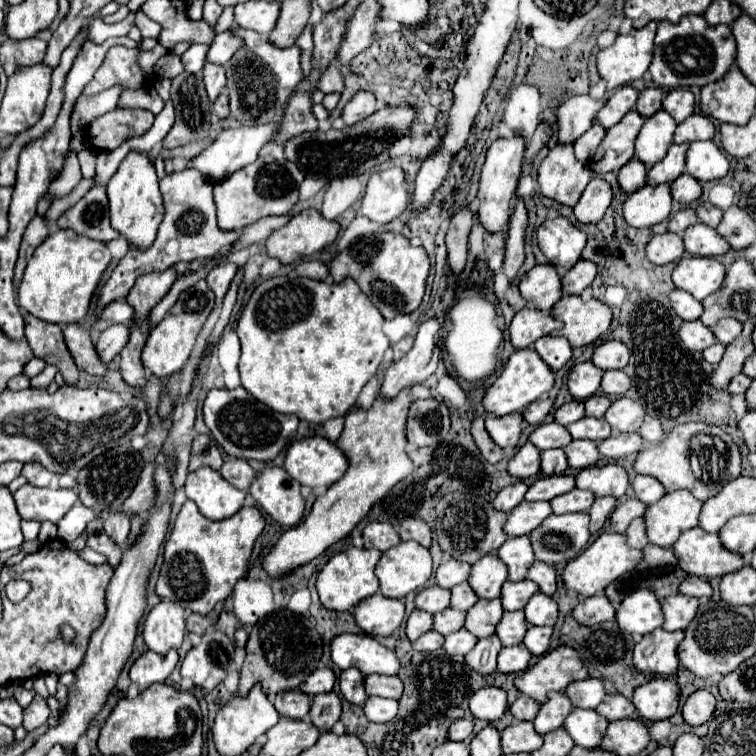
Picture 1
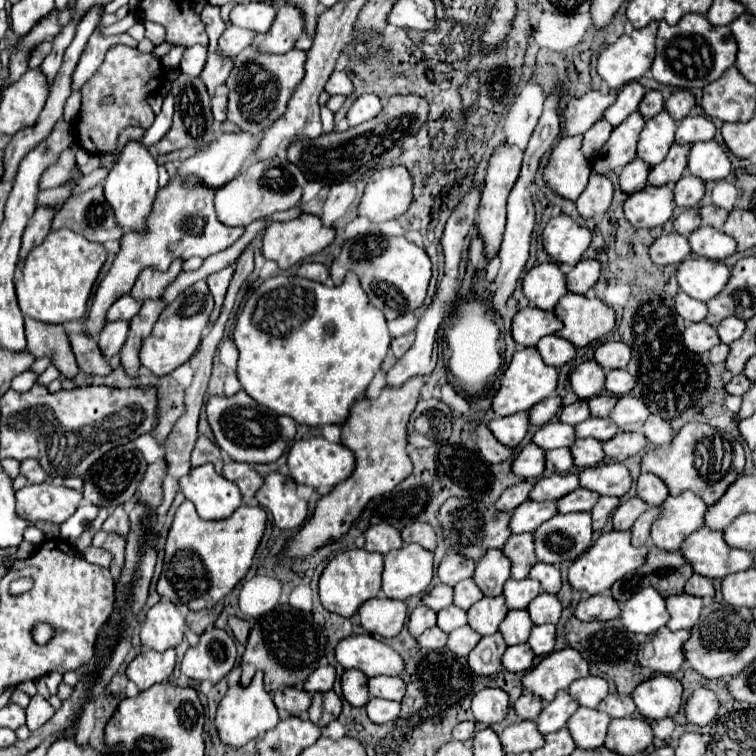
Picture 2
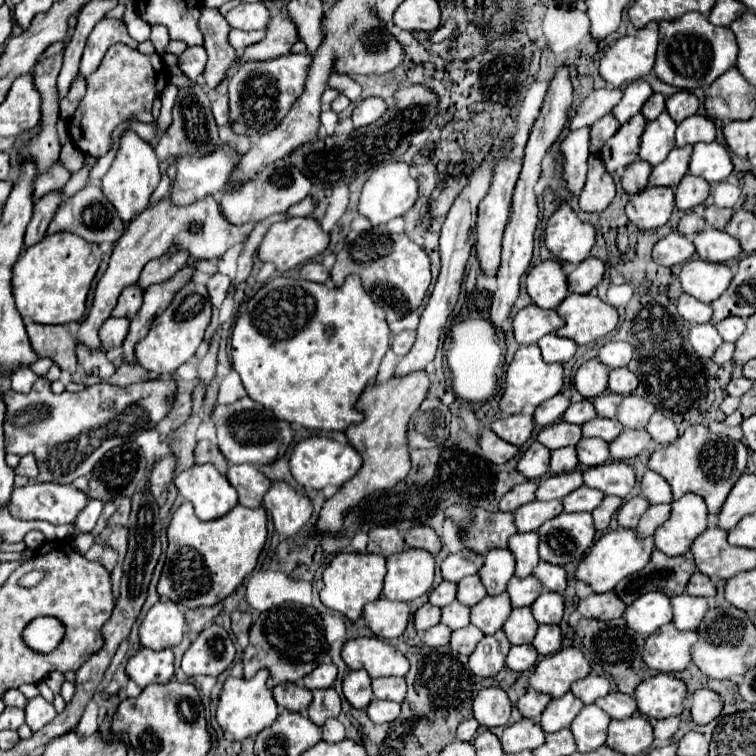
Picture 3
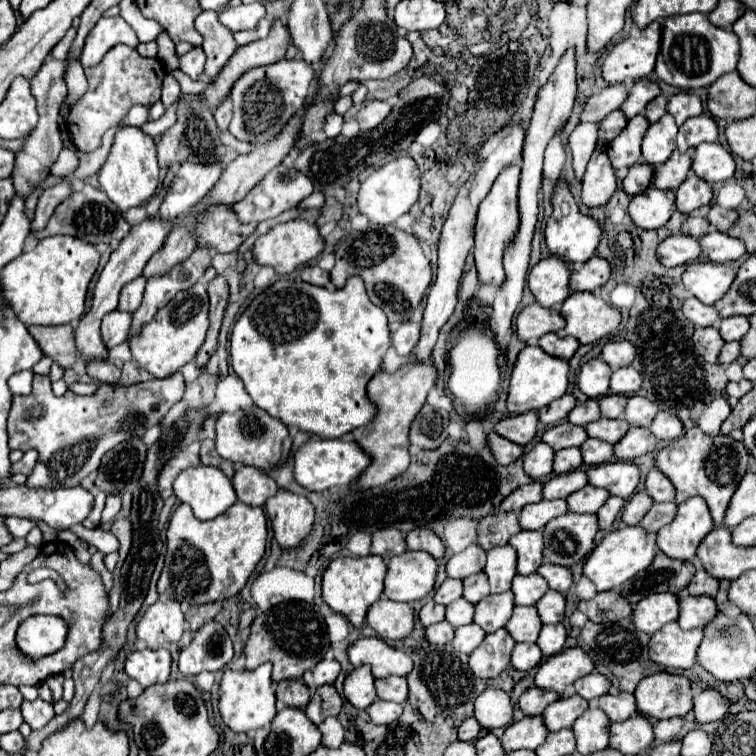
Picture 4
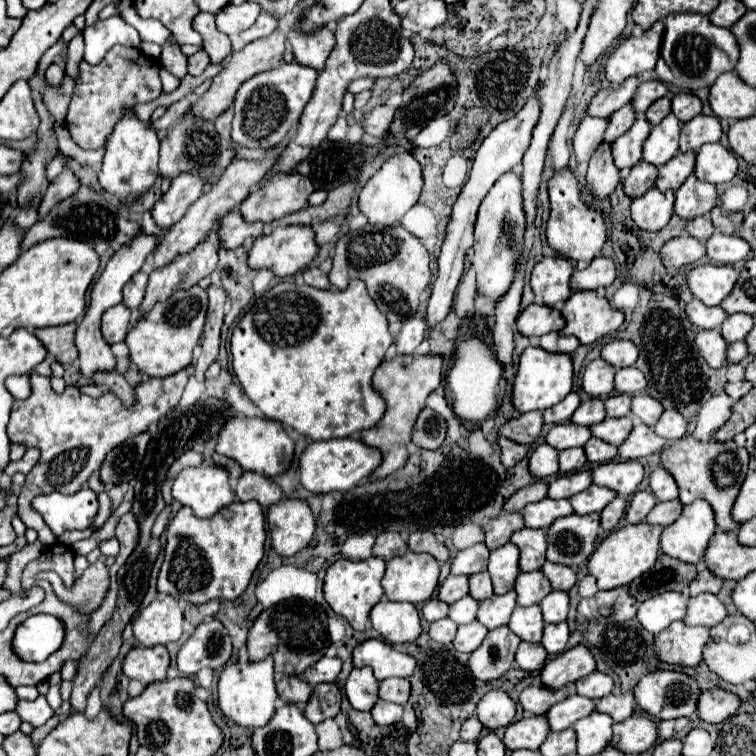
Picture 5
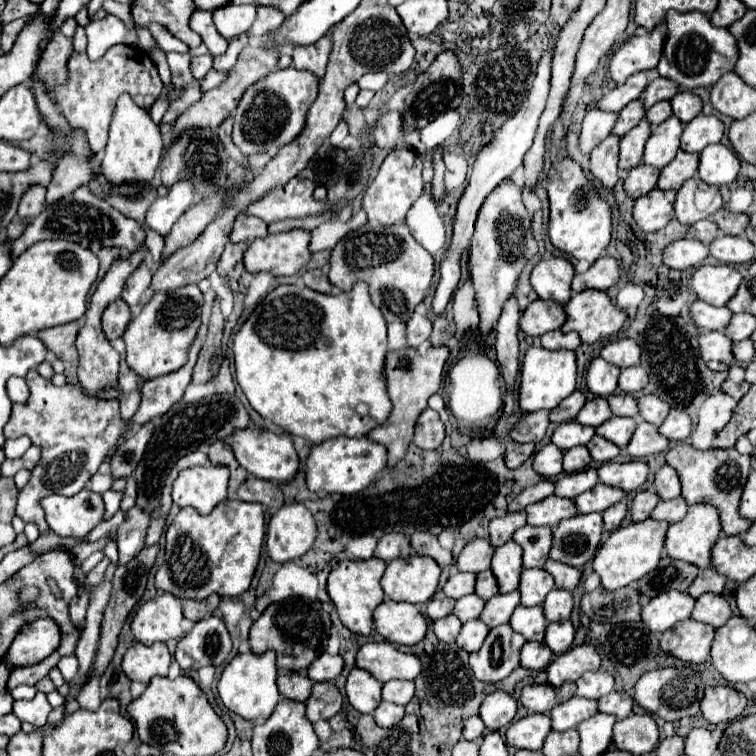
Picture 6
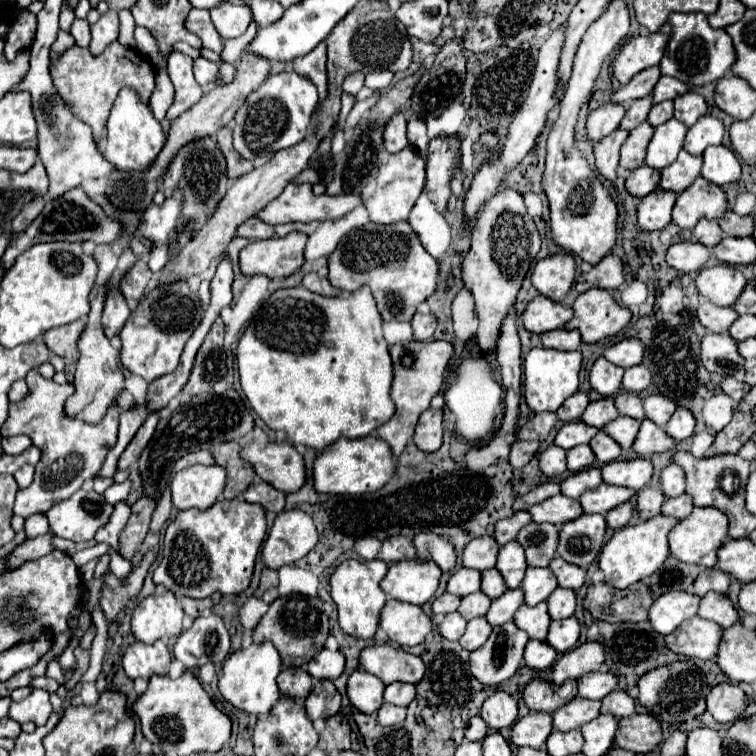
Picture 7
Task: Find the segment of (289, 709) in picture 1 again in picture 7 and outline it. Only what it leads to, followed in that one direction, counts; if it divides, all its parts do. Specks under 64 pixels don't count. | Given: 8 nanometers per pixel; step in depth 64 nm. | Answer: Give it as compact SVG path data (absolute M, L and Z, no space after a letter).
M286 668L278 674L278 688L284 696L304 700L312 690L312 678L304 668Z

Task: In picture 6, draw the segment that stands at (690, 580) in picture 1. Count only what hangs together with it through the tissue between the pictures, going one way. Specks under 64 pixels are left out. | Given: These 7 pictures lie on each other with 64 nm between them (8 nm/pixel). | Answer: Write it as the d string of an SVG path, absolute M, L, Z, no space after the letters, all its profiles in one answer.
M704 568L700 570L700 574L696 576L696 580L692 582L690 586L690 596L692 598L698 598L700 594L704 592L712 592L712 594L720 594L724 590L724 584L726 584L726 578L712 572L712 568Z

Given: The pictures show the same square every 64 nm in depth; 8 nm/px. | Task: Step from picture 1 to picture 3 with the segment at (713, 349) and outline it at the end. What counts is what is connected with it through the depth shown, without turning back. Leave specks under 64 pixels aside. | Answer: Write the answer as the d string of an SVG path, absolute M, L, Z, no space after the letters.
M724 342L722 346L716 348L712 360L714 360L716 364L730 364L730 362L732 362L732 352L734 352L734 344Z

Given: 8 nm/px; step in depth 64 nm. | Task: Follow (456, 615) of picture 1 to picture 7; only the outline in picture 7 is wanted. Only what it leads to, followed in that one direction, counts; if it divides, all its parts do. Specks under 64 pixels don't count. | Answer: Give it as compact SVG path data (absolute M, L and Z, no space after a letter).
M474 592L474 594L468 594L462 598L458 612L460 612L460 616L464 616L464 620L472 620L472 618L484 616L488 612L490 604L492 604L492 600L488 596L484 596L482 592Z

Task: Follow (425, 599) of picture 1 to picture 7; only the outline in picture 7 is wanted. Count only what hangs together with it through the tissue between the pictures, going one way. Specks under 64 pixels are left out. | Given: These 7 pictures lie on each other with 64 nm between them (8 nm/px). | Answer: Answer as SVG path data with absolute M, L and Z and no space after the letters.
M458 568L446 584L446 592L456 596L468 596L478 590L480 590L480 572L468 568Z

